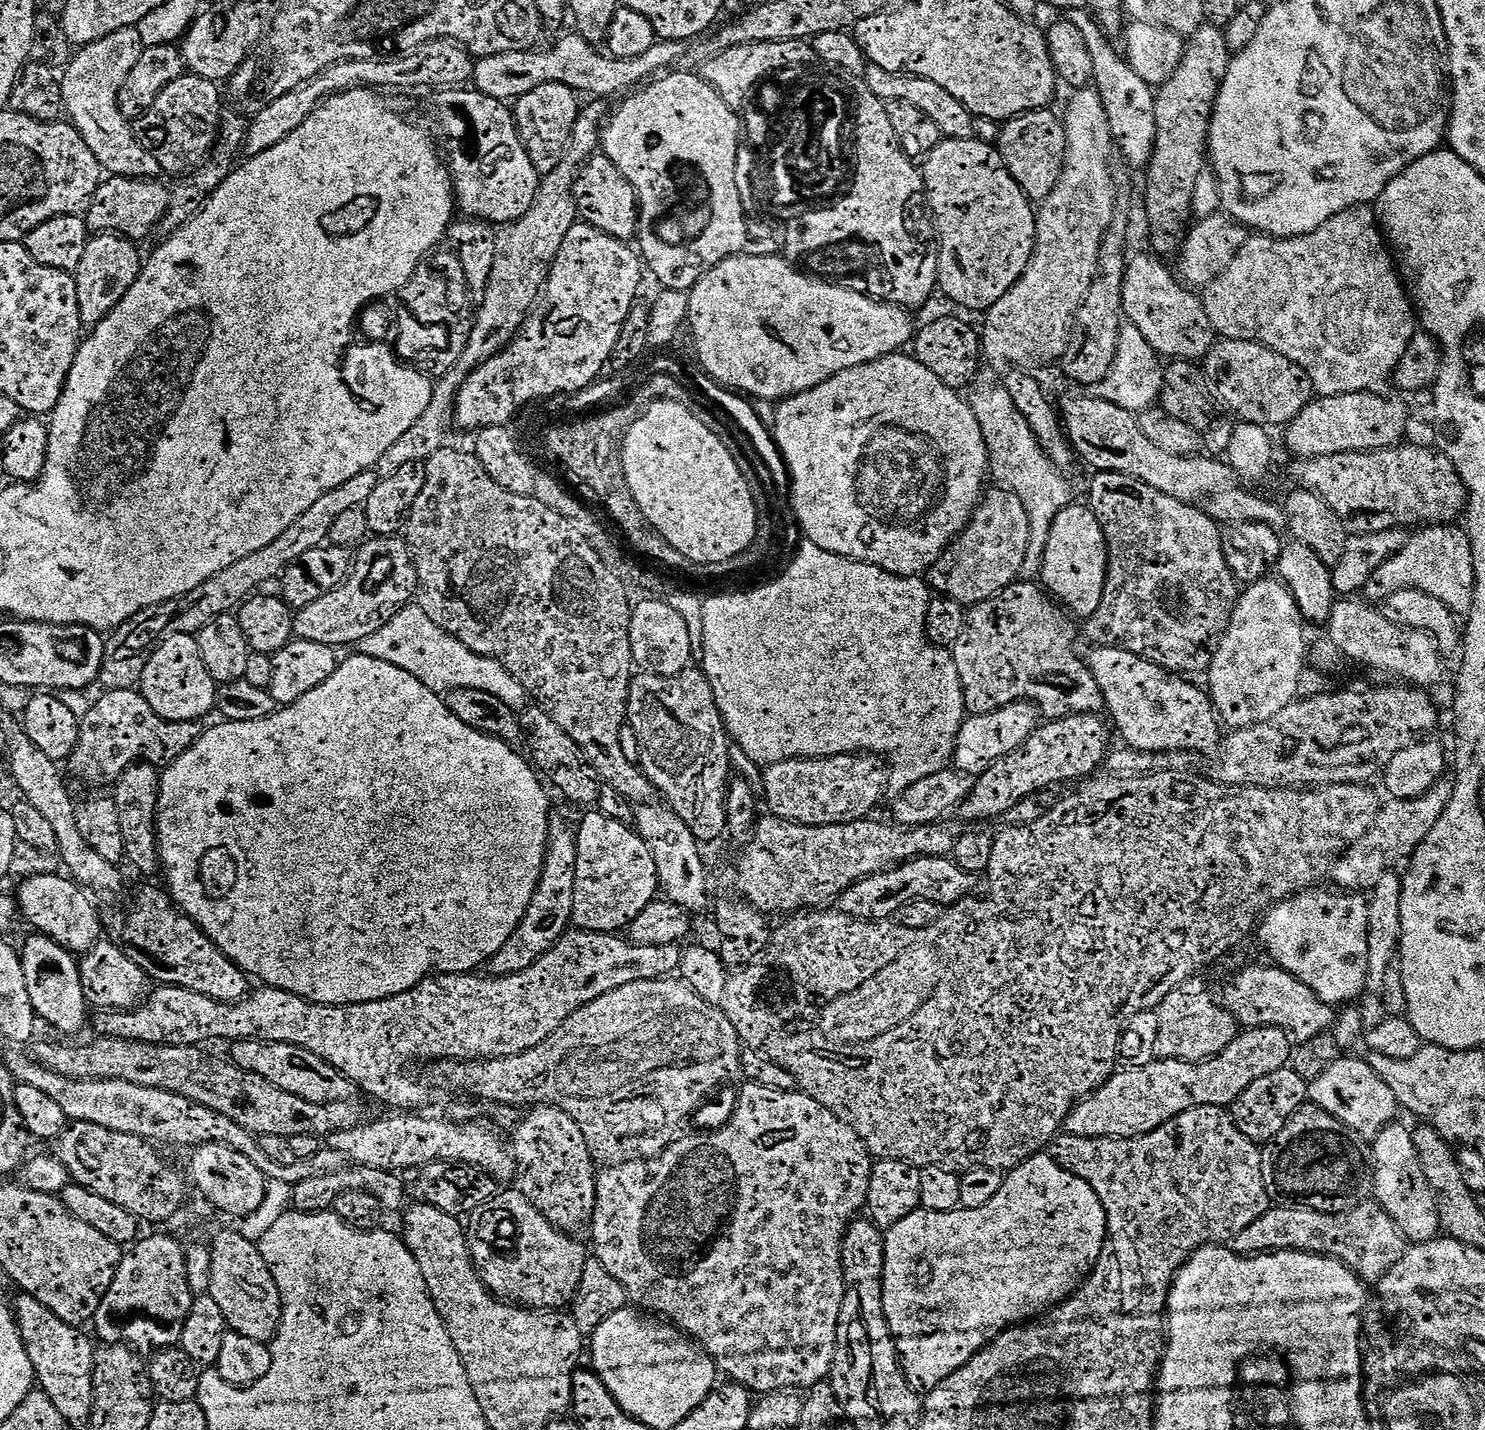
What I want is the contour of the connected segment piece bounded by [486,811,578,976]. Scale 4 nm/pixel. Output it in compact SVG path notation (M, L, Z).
M557 811L550 818L548 831L548 853L544 859L544 869L538 886L530 898L530 906L518 922L518 930L506 938L502 950L494 954L486 965L489 976L509 976L526 970L542 958L558 941L563 938L572 924L574 910L574 878L576 877L576 829L577 821L571 820L566 813Z

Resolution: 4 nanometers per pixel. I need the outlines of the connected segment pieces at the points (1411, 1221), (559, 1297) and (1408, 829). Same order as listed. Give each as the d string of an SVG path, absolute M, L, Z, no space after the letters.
M1403 1122L1386 1126L1386 1130L1382 1130L1371 1141L1371 1149L1373 1160L1372 1194L1375 1203L1381 1204L1386 1210L1386 1214L1390 1214L1390 1218L1394 1218L1405 1241L1412 1244L1425 1244L1437 1239L1441 1235L1438 1206L1434 1202L1434 1190L1430 1190L1430 1182L1426 1182L1426 1174L1422 1174L1422 1162L1418 1162L1418 1150L1414 1146L1412 1128L1409 1125L1404 1125Z
M519 1190L501 1191L492 1200L478 1206L466 1217L468 1249L472 1265L480 1275L480 1281L501 1300L518 1304L522 1308L551 1308L564 1310L572 1303L582 1279L583 1267L590 1259L590 1252L576 1241L575 1235L561 1232L532 1205Z
M1441 780L1432 787L1431 791L1409 800L1389 799L1388 805L1381 807L1376 814L1374 826L1358 838L1341 854L1338 862L1333 866L1330 873L1330 880L1333 880L1337 889L1357 894L1368 894L1374 886L1378 886L1378 881L1382 879L1382 874L1393 871L1399 860L1407 861L1416 848L1434 830L1434 825L1445 812L1449 804L1452 793L1452 783L1448 780Z

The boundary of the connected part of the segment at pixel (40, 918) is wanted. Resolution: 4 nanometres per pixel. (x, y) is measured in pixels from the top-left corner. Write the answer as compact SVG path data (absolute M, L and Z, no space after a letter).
M38 874L26 879L16 893L17 909L22 918L26 918L35 931L50 937L73 954L83 954L93 947L103 935L100 918L88 898L89 893L76 881L59 874Z

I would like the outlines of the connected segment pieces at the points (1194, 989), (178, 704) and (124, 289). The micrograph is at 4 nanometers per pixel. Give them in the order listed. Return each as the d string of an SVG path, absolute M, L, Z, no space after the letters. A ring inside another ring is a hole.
M1193 978L1182 982L1173 992L1166 994L1163 1007L1172 1008L1172 1021L1166 1025L1164 1040L1155 1040L1155 1055L1161 1060L1168 1060L1168 1052L1172 1052L1172 1060L1210 1060L1236 1040L1236 1019L1226 1011L1223 1003L1212 1001L1207 986L1198 981ZM1168 1032L1172 1040L1168 1040Z
M174 634L157 644L154 654L144 663L138 691L162 718L186 722L203 721L204 715L215 709L217 687L216 680L210 678L210 670L206 670L206 662L202 662L195 635Z
M96 234L89 239L86 254L82 254L82 262L74 273L78 286L78 310L80 322L84 326L94 326L122 302L124 295L134 286L140 277L142 256L135 243L115 234Z

